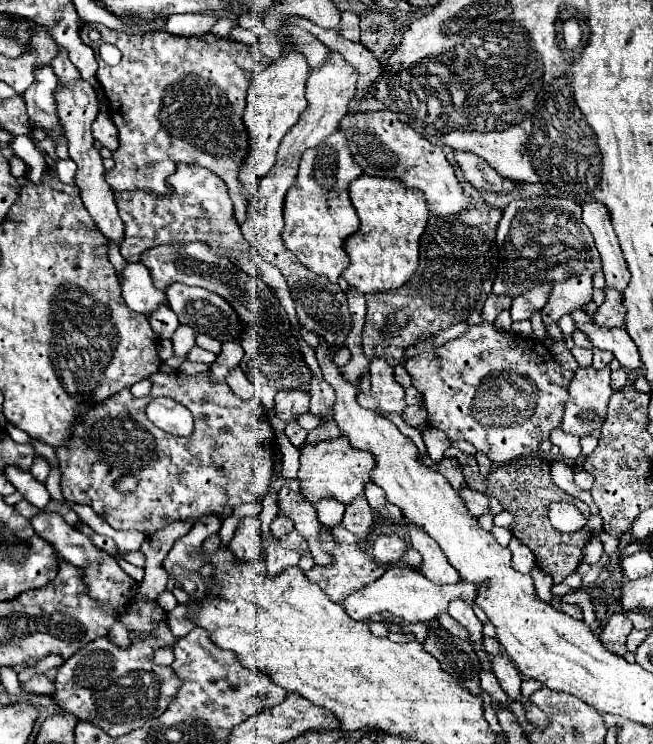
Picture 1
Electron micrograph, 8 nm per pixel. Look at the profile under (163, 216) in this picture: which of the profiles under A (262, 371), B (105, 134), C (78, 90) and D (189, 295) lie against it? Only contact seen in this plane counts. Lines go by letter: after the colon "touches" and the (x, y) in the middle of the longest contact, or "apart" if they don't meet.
A: touches (183, 242)
B: apart
C: touches (120, 217)
D: apart

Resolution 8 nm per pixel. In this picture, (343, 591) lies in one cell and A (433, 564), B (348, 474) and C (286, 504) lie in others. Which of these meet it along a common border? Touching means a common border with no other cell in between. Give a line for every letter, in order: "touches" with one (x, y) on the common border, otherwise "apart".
A: apart
B: apart
C: touches (330, 565)

